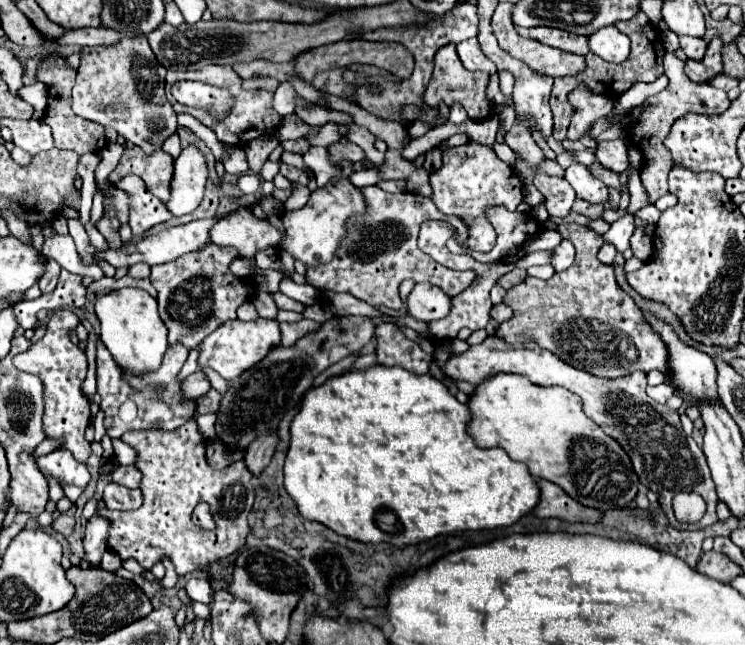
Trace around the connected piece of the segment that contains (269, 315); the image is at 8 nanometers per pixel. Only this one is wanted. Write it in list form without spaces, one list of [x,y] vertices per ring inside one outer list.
[[[257,290],[253,302],[260,317],[266,319],[274,319],[276,317],[278,308],[271,294]]]

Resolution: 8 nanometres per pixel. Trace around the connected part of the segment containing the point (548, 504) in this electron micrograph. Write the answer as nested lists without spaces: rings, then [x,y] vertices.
[[[537,479],[537,487],[541,491],[539,503],[535,505],[537,517],[557,517],[565,521],[583,521],[583,523],[597,523],[601,519],[601,511],[583,507],[575,499],[571,499],[559,485]]]

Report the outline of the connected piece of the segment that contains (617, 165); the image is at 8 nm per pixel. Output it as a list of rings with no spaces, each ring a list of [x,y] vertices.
[[[623,139],[599,141],[595,155],[597,155],[597,161],[603,167],[607,167],[607,169],[611,169],[615,173],[623,173],[627,169],[627,165],[629,165],[629,161],[627,161],[627,145],[625,145]]]

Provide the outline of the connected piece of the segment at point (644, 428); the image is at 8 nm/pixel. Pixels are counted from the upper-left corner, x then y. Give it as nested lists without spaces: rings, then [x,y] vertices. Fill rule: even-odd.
[[[489,335],[483,343],[469,347],[465,353],[451,355],[445,365],[441,367],[445,375],[451,379],[461,379],[469,381],[473,385],[481,383],[485,377],[495,375],[495,373],[519,373],[527,375],[531,383],[535,385],[561,385],[575,393],[581,403],[585,415],[595,421],[603,429],[615,431],[615,441],[627,451],[631,457],[633,469],[639,475],[639,481],[651,489],[653,493],[659,495],[659,505],[663,513],[669,519],[669,525],[675,529],[703,529],[707,525],[713,525],[719,521],[715,513],[717,505],[717,493],[715,493],[715,483],[711,479],[707,459],[697,447],[693,437],[687,437],[685,431],[681,429],[679,423],[679,413],[671,411],[667,405],[661,405],[653,401],[645,389],[647,389],[647,373],[635,371],[625,377],[617,379],[607,379],[607,377],[595,377],[587,371],[579,371],[577,367],[571,367],[569,363],[563,363],[557,355],[551,355],[551,351],[543,351],[537,347],[535,341],[519,341],[509,345],[507,341],[499,339],[497,335]],[[679,491],[695,491],[699,493],[705,503],[707,503],[707,513],[703,519],[695,525],[679,523],[671,511],[671,497]]]

